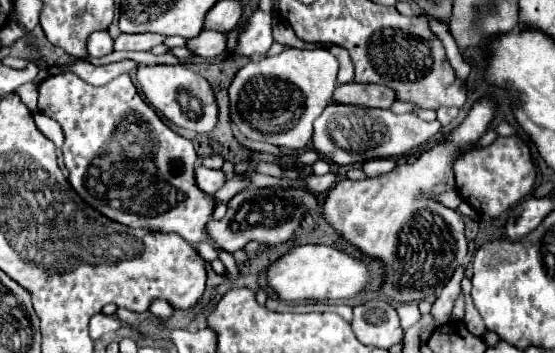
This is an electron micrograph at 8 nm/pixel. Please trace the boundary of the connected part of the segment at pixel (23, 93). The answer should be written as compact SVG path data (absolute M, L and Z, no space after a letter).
M25 83L17 89L17 95L21 97L21 101L27 105L27 109L31 113L37 111L37 85L35 83Z

